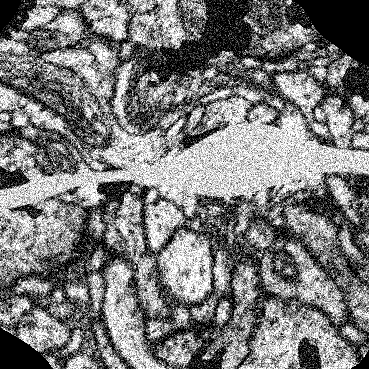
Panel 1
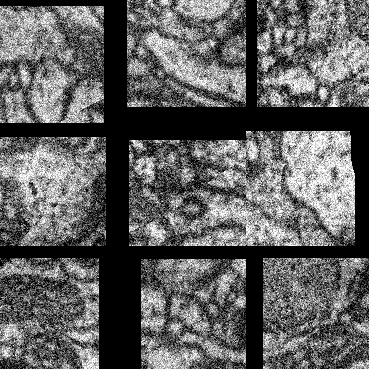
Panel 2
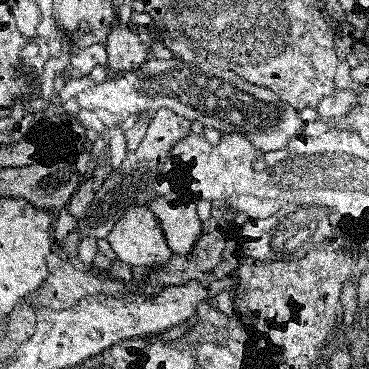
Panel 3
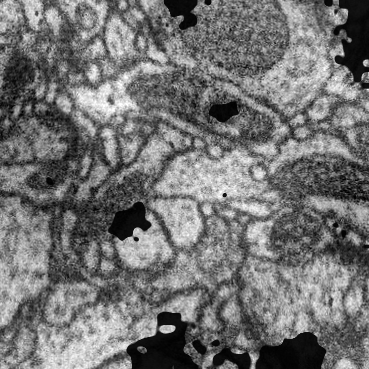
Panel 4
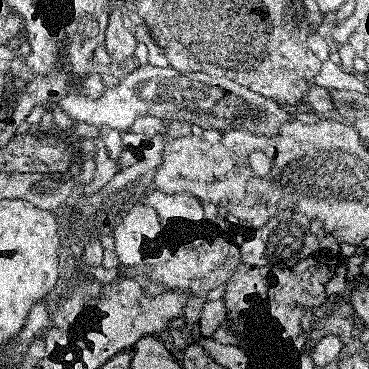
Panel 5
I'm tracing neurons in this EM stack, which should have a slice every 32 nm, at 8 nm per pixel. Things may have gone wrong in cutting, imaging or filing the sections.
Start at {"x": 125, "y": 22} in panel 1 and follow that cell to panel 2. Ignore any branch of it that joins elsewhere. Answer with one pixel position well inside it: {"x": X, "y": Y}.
{"x": 297, "y": 79}

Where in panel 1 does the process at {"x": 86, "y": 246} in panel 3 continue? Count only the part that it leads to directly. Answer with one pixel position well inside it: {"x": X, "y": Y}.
{"x": 223, "y": 309}

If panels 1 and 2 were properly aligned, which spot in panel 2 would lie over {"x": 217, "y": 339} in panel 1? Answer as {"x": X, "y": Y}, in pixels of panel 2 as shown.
{"x": 254, "y": 169}

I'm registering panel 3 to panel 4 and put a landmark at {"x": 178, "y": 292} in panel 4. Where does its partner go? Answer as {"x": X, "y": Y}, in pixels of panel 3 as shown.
{"x": 173, "y": 287}

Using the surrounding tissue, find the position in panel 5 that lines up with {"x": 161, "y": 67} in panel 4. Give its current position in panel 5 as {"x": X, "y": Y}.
{"x": 164, "y": 70}

